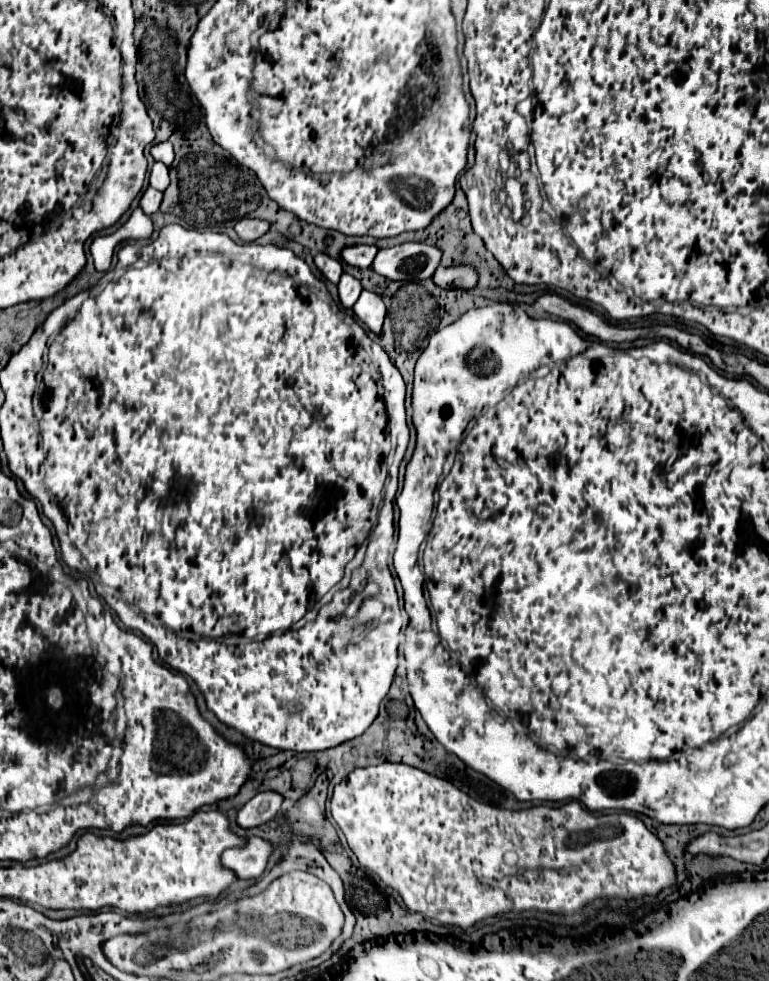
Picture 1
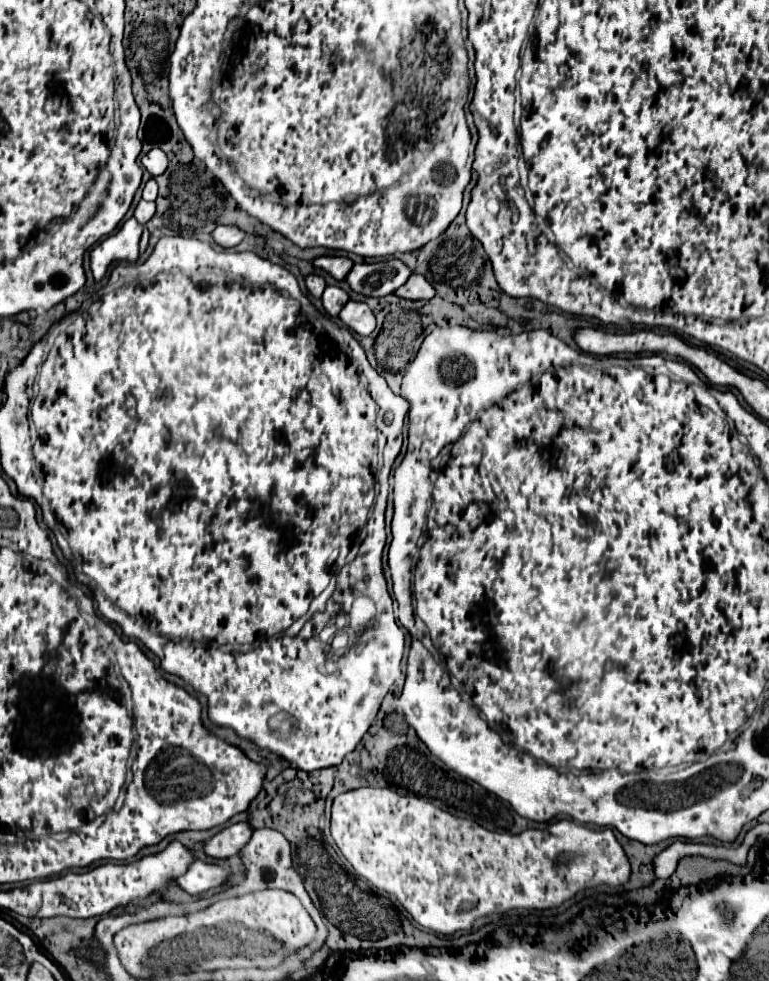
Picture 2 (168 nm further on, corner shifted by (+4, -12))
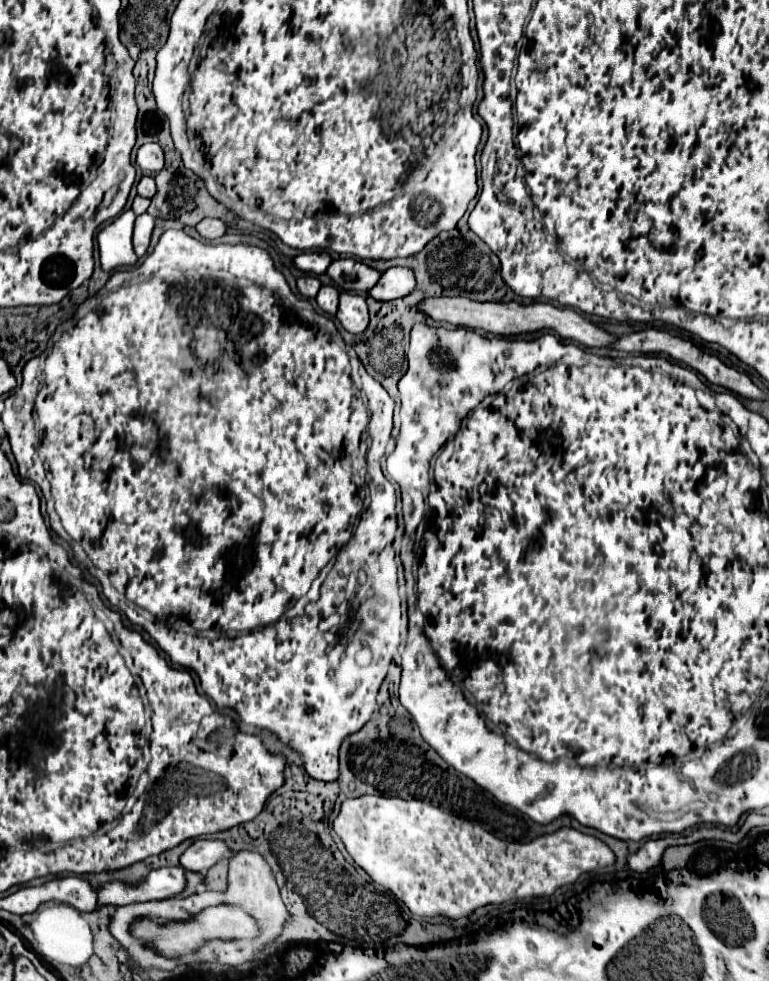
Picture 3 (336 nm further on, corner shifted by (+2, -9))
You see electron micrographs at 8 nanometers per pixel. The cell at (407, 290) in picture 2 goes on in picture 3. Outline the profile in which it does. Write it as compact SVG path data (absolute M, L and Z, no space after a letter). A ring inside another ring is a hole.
M389 268L383 272L379 286L371 290L375 300L397 300L409 296L417 288L415 274L409 268Z

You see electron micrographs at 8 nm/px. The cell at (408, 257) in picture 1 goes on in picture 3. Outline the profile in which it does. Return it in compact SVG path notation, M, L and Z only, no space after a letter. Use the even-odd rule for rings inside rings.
M353 258L333 260L327 274L333 278L337 288L341 288L345 292L355 292L355 290L369 292L381 278L379 270L367 266L361 260L353 260Z

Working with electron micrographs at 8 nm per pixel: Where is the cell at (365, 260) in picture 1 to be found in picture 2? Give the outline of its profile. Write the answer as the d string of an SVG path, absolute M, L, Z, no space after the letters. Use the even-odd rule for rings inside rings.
M317 257L317 259L313 259L313 267L327 271L333 279L341 281L353 267L353 261L347 257Z

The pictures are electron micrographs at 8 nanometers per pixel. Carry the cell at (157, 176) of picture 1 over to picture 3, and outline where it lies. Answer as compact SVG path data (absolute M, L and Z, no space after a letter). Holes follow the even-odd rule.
M143 176L137 184L137 192L139 192L139 196L153 198L155 196L155 180L151 176Z

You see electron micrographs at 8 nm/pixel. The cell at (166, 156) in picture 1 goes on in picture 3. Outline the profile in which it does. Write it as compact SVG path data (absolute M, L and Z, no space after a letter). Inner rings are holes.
M157 142L143 144L137 150L137 166L147 172L159 172L165 166L165 152Z

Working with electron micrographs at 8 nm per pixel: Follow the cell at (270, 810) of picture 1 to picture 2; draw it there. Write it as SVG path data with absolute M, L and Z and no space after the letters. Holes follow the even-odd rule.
M237 823L231 827L225 827L217 835L213 835L209 841L205 841L205 855L211 859L229 859L241 851L241 847L249 841L253 835L253 829L249 823Z

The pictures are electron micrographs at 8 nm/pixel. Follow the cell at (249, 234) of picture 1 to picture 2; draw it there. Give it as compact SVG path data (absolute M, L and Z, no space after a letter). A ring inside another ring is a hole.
M217 225L213 229L211 237L221 247L235 247L235 245L239 245L243 241L245 233L239 227L235 227L235 225Z

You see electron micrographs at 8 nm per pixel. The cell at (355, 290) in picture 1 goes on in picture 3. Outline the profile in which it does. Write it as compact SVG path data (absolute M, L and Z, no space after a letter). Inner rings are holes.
M323 286L319 290L319 296L317 296L317 304L323 312L335 316L337 312L337 306L339 306L339 290L335 286Z

